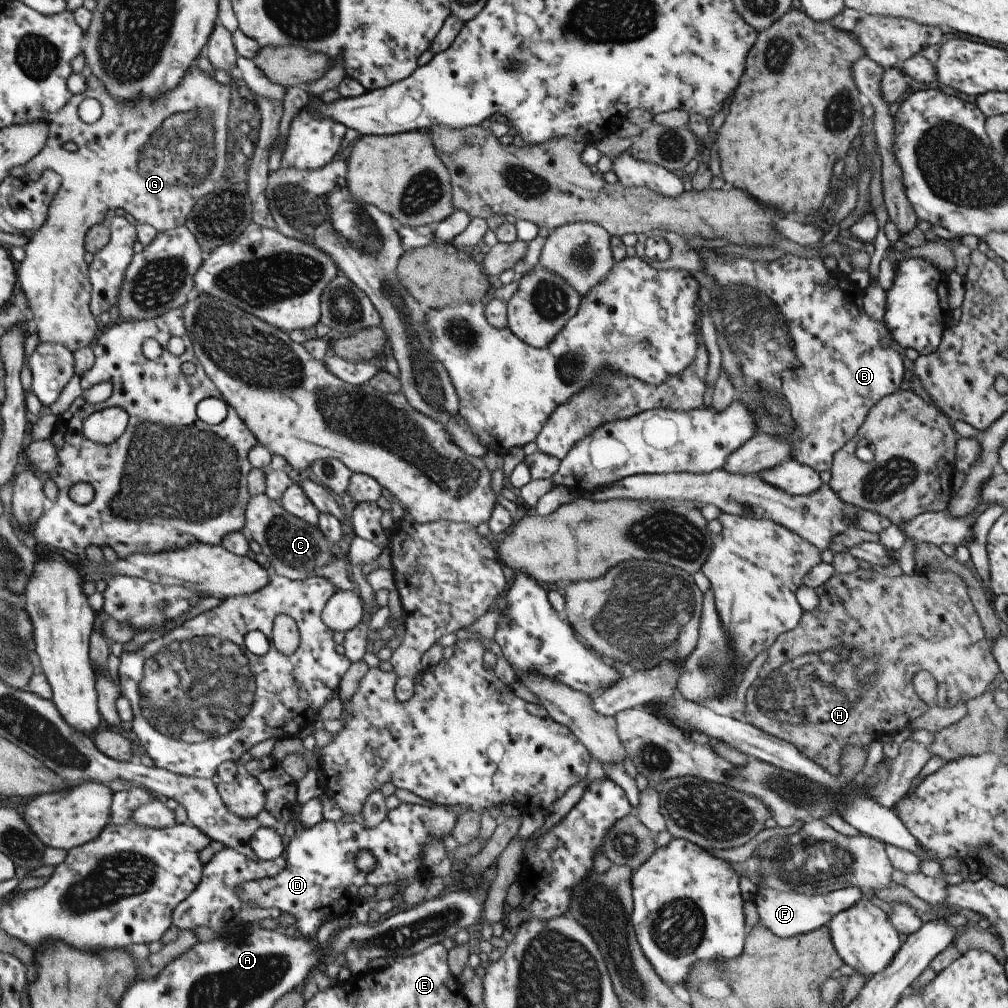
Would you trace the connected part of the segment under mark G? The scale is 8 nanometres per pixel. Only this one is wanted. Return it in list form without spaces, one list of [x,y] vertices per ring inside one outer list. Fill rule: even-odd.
[[[194,61],[174,89],[150,101],[116,101],[106,93],[103,83],[89,75],[85,90],[71,97],[49,118],[46,143],[22,167],[27,181],[36,182],[44,170],[52,170],[59,175],[60,183],[41,229],[23,247],[26,256],[17,266],[19,287],[28,296],[32,330],[37,332],[38,343],[59,343],[73,352],[91,347],[97,337],[101,326],[90,310],[89,265],[83,261],[83,254],[87,230],[101,224],[107,210],[114,208],[119,213],[128,212],[137,222],[151,224],[157,233],[162,233],[183,225],[193,204],[215,188],[225,170],[230,96],[229,84],[215,81],[199,70]],[[85,98],[95,98],[101,108],[99,118],[90,124],[83,123],[77,115],[77,105]]]

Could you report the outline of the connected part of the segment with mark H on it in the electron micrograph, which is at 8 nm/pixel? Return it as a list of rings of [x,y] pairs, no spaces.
[[[857,568],[852,573],[833,573],[825,583],[814,588],[819,600],[812,610],[804,611],[795,628],[779,634],[773,644],[766,650],[766,661],[758,670],[757,677],[746,690],[744,696],[744,721],[767,734],[780,738],[781,741],[792,744],[799,754],[805,755],[811,762],[819,765],[827,774],[837,777],[840,774],[838,758],[845,745],[857,745],[867,748],[871,741],[877,741],[881,736],[898,733],[908,726],[909,722],[920,717],[928,708],[913,690],[911,678],[913,674],[924,670],[929,672],[937,685],[935,705],[950,707],[958,702],[966,703],[969,699],[979,696],[992,682],[997,674],[998,664],[990,653],[989,642],[983,635],[983,629],[975,609],[967,596],[964,582],[955,574],[946,571],[921,570],[912,576],[903,576],[898,571],[877,573]]]

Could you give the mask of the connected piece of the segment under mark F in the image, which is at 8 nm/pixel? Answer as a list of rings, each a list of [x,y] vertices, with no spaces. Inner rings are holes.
[[[757,886],[757,893],[754,895],[753,903],[755,905],[759,920],[758,923],[766,926],[774,935],[781,938],[794,937],[801,933],[808,933],[835,916],[838,912],[853,906],[861,896],[862,891],[857,887],[845,887],[828,892],[826,894],[813,893],[813,886],[805,886],[805,892],[777,892],[771,888]]]

